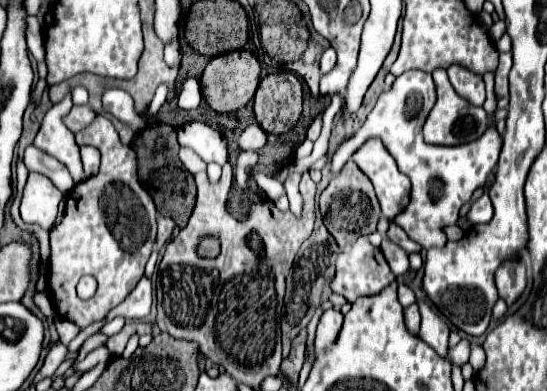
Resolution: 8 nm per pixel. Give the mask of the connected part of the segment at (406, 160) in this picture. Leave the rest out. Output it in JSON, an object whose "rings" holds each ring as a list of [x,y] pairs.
{"rings":[[[410,70],[396,78],[390,90],[382,92],[374,110],[368,114],[364,126],[356,132],[354,138],[344,142],[338,152],[332,156],[332,170],[338,172],[350,156],[370,138],[380,138],[386,150],[396,160],[402,174],[412,180],[410,204],[396,216],[396,224],[406,230],[406,234],[418,242],[422,248],[436,248],[448,242],[446,234],[442,232],[444,226],[460,226],[462,230],[468,228],[466,220],[458,220],[460,208],[470,202],[472,192],[478,186],[486,184],[488,174],[494,170],[502,140],[496,128],[488,128],[478,140],[460,146],[436,146],[424,142],[422,128],[430,112],[430,104],[436,102],[434,80],[428,72]]]}

